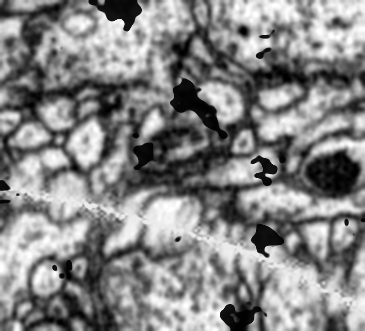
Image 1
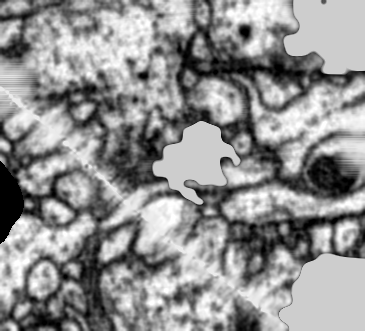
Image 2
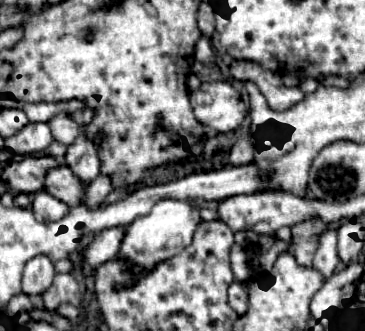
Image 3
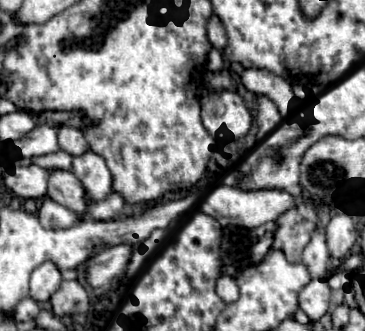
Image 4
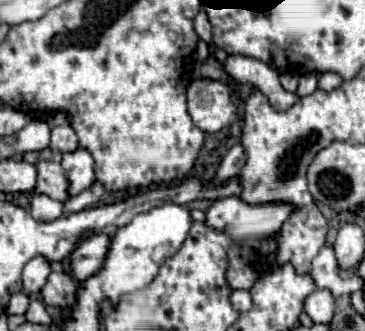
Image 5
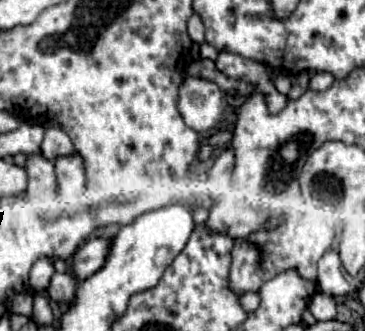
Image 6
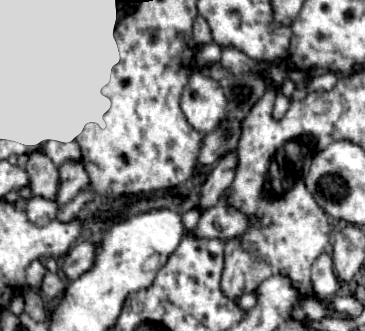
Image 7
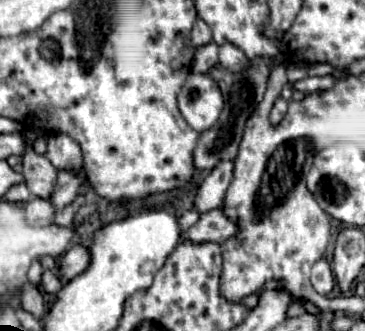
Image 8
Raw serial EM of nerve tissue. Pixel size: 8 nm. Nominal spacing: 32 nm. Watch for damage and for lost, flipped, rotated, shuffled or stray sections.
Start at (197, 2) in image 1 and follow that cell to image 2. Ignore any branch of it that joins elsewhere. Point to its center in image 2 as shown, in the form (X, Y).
(203, 16)

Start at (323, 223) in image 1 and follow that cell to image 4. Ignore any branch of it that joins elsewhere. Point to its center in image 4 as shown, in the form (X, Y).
(316, 256)

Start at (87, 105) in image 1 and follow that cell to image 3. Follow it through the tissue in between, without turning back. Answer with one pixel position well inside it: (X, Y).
(85, 116)

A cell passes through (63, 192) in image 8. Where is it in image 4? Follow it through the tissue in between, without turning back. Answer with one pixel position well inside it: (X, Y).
(91, 168)

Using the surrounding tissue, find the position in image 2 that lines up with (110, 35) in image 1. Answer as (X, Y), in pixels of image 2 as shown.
(112, 33)

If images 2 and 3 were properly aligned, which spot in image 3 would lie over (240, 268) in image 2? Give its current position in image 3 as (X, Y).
(246, 271)

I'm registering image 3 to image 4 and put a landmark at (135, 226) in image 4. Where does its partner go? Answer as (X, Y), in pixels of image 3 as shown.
(117, 212)

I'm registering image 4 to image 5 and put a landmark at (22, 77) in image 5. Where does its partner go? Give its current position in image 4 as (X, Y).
(28, 82)

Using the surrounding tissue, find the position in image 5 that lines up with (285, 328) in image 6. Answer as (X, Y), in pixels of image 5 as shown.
(279, 328)

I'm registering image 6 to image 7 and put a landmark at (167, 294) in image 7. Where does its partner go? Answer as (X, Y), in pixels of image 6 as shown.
(173, 294)

